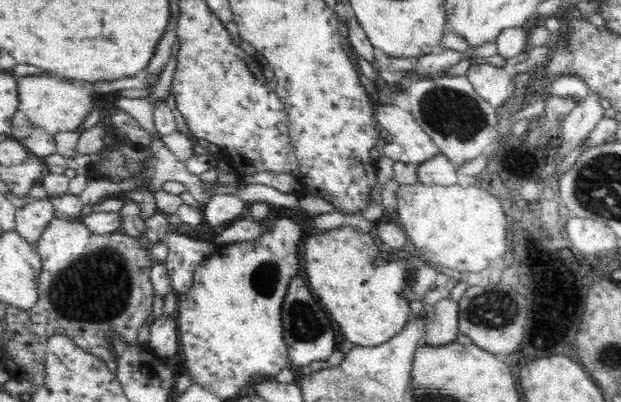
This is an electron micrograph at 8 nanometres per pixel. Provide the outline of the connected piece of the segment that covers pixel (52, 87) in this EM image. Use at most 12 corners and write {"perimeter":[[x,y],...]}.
{"perimeter":[[57,76],[16,78],[18,108],[53,135],[74,132],[95,92]]}

